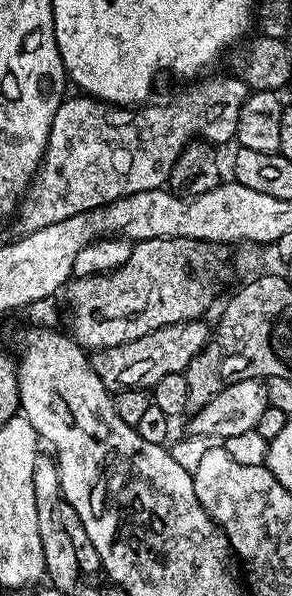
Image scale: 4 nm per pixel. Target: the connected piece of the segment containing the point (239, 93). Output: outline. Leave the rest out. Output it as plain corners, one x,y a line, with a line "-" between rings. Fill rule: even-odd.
237,77
206,78
191,82
187,86
190,88
179,99
163,107
142,105
131,109
89,97
63,98
60,109
56,109
56,117
52,117
52,129
46,151
42,154
42,164
34,172
16,211
16,220
23,227
21,230
26,233
39,231
48,225
56,225
56,221
68,221
68,217
99,210
129,195
165,188
180,153
195,140
215,145
226,143
229,139
231,142
238,134
240,109
244,109
244,101
249,97
251,89
243,79

